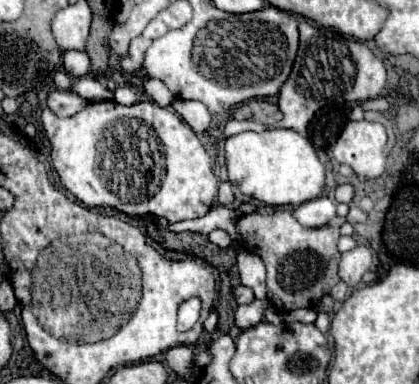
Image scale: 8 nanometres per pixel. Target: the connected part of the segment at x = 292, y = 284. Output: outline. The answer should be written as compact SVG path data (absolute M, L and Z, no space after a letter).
M277 210L273 214L245 214L237 220L237 232L245 248L257 254L267 266L267 298L281 312L311 308L339 282L337 266L341 254L337 252L339 228L311 230L301 226L291 210Z

